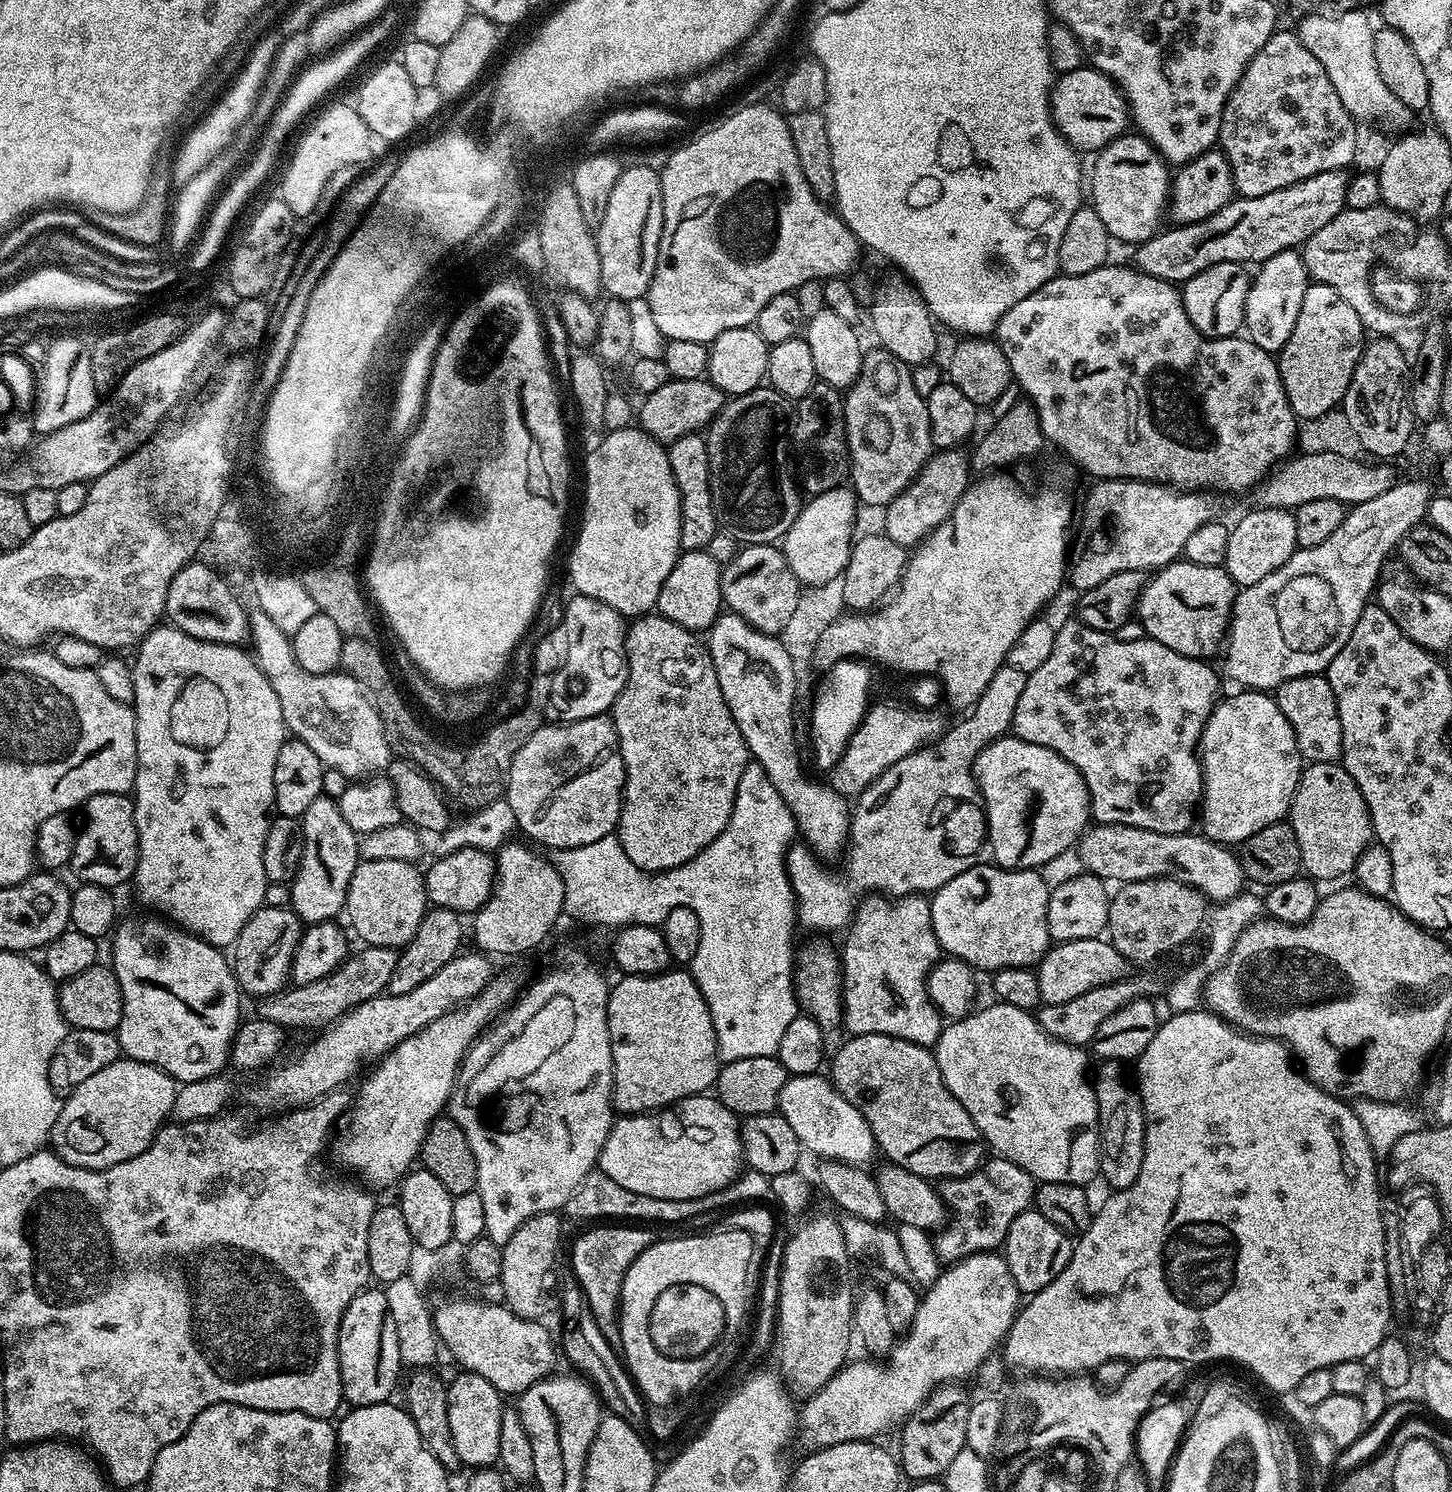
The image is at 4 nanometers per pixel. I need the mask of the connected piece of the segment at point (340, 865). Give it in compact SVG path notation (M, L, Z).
M323 794L314 798L314 802L304 811L300 829L304 835L304 853L290 885L290 907L305 925L327 924L344 912L346 890L361 861L360 841L358 834L350 830L346 818L342 818L339 803Z

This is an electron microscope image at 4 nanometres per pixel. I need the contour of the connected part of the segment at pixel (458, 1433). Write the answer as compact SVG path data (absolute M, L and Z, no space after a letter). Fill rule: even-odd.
M463 1370L457 1371L452 1384L447 1385L448 1413L450 1414L450 1438L454 1438L454 1450L458 1450L461 1465L479 1470L495 1465L499 1461L498 1438L502 1438L502 1414L506 1407L502 1393L482 1374Z

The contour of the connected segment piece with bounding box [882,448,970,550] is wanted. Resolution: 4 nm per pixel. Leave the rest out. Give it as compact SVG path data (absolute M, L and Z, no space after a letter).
M960 448L937 451L924 464L924 469L916 475L911 486L902 490L896 498L883 509L885 536L894 538L902 547L915 549L935 528L943 528L952 519L952 512L958 506L962 494L970 483L970 460L963 456Z

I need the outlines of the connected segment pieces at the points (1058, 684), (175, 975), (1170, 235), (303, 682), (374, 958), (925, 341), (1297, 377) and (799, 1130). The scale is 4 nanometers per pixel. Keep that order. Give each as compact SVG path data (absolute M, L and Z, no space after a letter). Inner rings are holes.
M1071 618L1056 632L1052 640L1052 649L1048 657L1028 672L1026 690L1022 690L1022 698L1018 698L1018 707L1014 709L1014 722L1011 735L1022 738L1026 742L1034 742L1038 746L1046 746L1054 750L1066 762L1070 762L1082 774L1088 791L1090 816L1096 824L1121 824L1122 826L1138 826L1142 830L1154 830L1158 834L1182 834L1189 831L1198 816L1200 801L1204 795L1204 775L1200 769L1198 749L1204 733L1206 722L1221 699L1221 677L1211 668L1211 663L1195 660L1189 656L1170 650L1170 646L1162 646L1162 642L1141 638L1141 640L1119 640L1119 635L1102 630L1090 630L1078 618Z
M144 915L148 916L121 919L110 936L110 967L117 976L122 998L122 1016L118 1027L120 1051L127 1059L146 1062L170 1074L180 1084L221 1075L224 1067L229 1067L232 1040L242 1023L242 993L229 957L216 945L207 944L202 938L185 932L159 915Z
M1345 169L1326 170L1302 182L1294 182L1294 186L1286 186L1270 194L1233 198L1226 206L1222 206L1222 210L1210 214L1210 218L1202 218L1202 222L1171 226L1172 228L1168 229L1165 227L1157 231L1155 236L1135 245L1133 252L1136 253L1133 254L1131 263L1138 271L1154 278L1168 280L1177 286L1183 285L1185 280L1194 278L1194 274L1206 270L1206 266L1214 266L1218 262L1238 262L1245 266L1259 266L1264 261L1274 258L1274 254L1282 250L1299 249L1310 237L1318 234L1318 230L1326 226L1326 222L1330 222L1339 212L1344 211L1348 178L1349 173Z
M260 609L249 613L249 639L253 644L254 659L259 668L266 674L267 681L278 696L282 707L282 716L285 729L295 738L306 743L319 760L324 763L325 769L330 768L342 772L348 780L364 778L366 774L374 776L387 771L392 761L390 746L385 738L381 718L372 703L372 700L359 681L343 672L330 675L308 674L297 664L294 658L291 637L280 630L274 622Z
M361 947L361 952L349 955L336 971L310 986L288 986L274 996L265 996L259 1001L259 1019L279 1024L285 1030L291 1028L314 1028L320 1030L336 1023L345 1012L357 1008L362 1002L381 995L387 989L396 969L395 948Z
M895 275L876 284L876 301L870 309L872 328L876 331L877 338L884 343L881 344L883 351L909 366L927 364L935 357L932 355L936 352L937 321L915 284L903 275Z
M1315 282L1309 283L1306 295L1302 297L1302 310L1298 310L1298 322L1294 322L1294 331L1286 338L1286 346L1278 353L1280 377L1286 390L1286 398L1294 413L1301 421L1316 419L1335 409L1341 403L1350 386L1350 378L1364 353L1366 329L1362 318L1354 311L1354 306L1334 290L1334 286L1326 286Z
M821 1073L791 1075L779 1094L777 1109L779 1115L786 1118L786 1122L793 1127L801 1147L821 1159L865 1167L874 1154L877 1155L876 1140L861 1112L846 1098L842 1098L833 1087L831 1079Z

